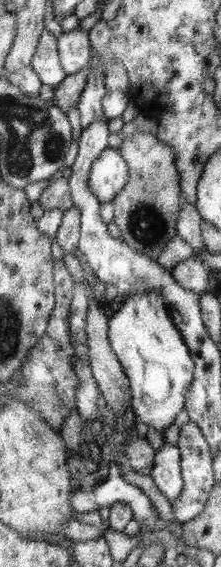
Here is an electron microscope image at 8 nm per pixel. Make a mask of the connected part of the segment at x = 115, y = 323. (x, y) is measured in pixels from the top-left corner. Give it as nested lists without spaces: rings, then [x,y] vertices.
[[[159,289],[126,295],[122,307],[109,317],[108,342],[127,378],[133,415],[149,427],[166,430],[185,408],[196,362]]]

